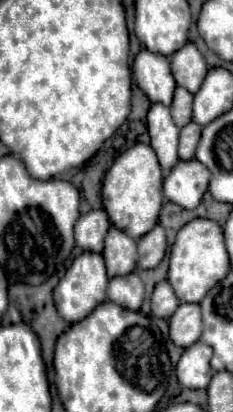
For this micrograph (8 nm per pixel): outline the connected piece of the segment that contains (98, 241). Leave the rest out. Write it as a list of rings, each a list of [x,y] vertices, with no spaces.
[[[104,209],[80,215],[80,219],[74,227],[76,245],[82,247],[84,251],[102,253],[104,237],[106,237],[108,229],[110,229],[110,221],[108,221],[108,215],[104,213]]]

